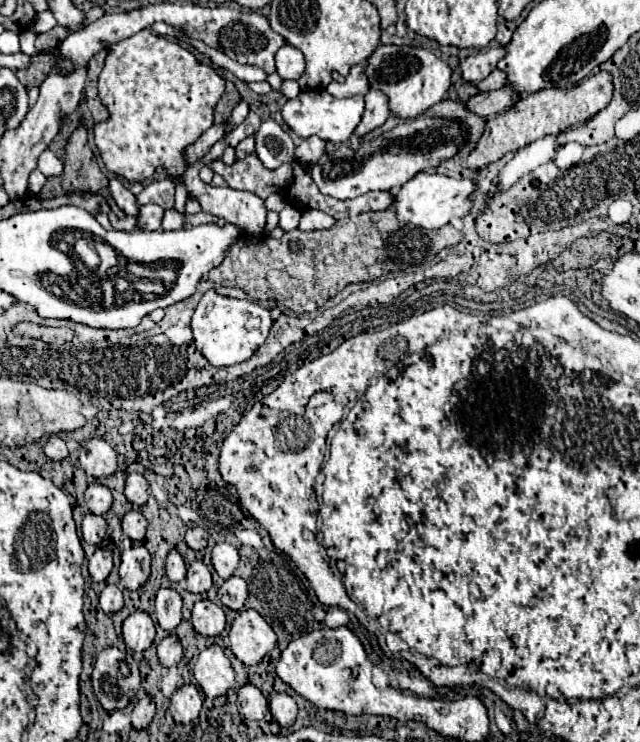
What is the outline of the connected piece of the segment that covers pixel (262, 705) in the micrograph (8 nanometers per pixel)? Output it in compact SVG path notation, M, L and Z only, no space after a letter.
M245 684L239 688L239 712L247 720L261 720L269 710L265 694L255 684Z

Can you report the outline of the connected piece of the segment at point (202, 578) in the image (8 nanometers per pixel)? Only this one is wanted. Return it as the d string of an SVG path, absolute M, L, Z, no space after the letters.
M193 560L187 568L187 578L185 578L185 584L183 584L189 592L195 592L195 594L205 594L213 582L211 582L211 572L207 570L207 566L201 562L201 560Z

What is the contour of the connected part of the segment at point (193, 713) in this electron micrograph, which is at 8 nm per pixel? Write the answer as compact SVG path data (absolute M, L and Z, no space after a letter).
M183 684L173 696L171 696L171 714L173 714L173 720L179 722L179 724L187 724L191 720L195 720L201 712L201 696L199 696L199 690L193 686L193 684Z

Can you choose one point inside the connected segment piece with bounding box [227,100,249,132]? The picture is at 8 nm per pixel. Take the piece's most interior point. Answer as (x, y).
(242, 110)

